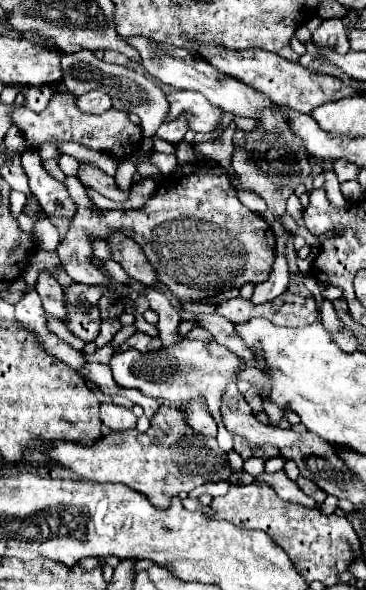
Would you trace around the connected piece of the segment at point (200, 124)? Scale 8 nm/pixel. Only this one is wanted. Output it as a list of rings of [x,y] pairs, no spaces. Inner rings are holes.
[[[172,91],[166,123],[170,123],[170,119],[178,119],[178,115],[186,115],[190,131],[210,133],[218,125],[222,113],[224,111],[220,107],[210,105],[202,93]]]

